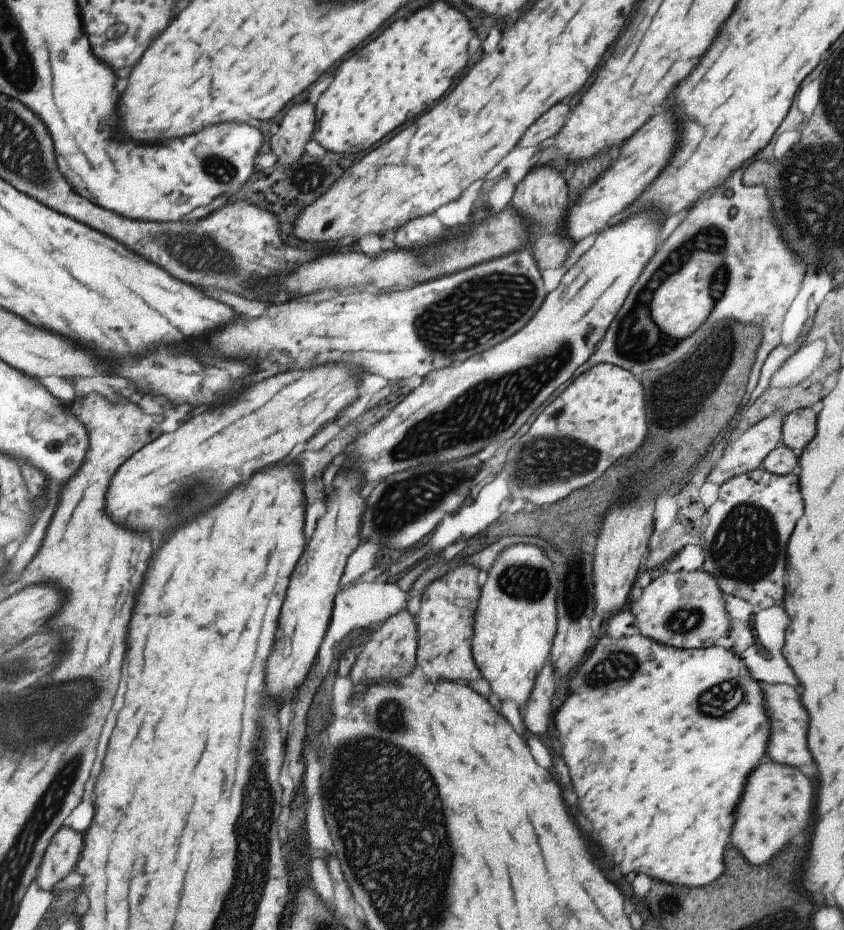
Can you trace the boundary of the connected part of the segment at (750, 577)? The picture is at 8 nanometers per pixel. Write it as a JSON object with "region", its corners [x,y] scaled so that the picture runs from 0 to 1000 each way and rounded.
{"region":[[[898,502],[867,513],[852,523],[851,537],[838,546],[839,565],[833,570],[831,612],[842,617],[861,640],[877,642],[892,652],[892,658],[924,652],[929,643],[929,609],[927,591],[943,559],[950,555],[953,542],[945,527],[943,508],[921,511]]]}

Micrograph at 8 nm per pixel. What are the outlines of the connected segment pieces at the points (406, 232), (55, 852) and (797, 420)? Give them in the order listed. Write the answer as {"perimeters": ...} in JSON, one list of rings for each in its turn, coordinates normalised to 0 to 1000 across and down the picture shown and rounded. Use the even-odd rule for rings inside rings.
{"perimeters":[[[[498,232],[493,237],[486,237],[476,241],[476,245],[469,245],[469,265],[472,267],[494,267],[501,266],[507,261],[518,261],[521,254],[526,254],[526,243],[519,239],[519,234],[512,232]]],[[[71,890],[52,917],[45,933],[45,951],[52,957],[66,953],[73,942],[83,940],[97,916],[97,897],[85,890]]],[[[960,438],[934,443],[927,459],[925,474],[943,488],[954,484],[966,470],[968,445]]]]}

